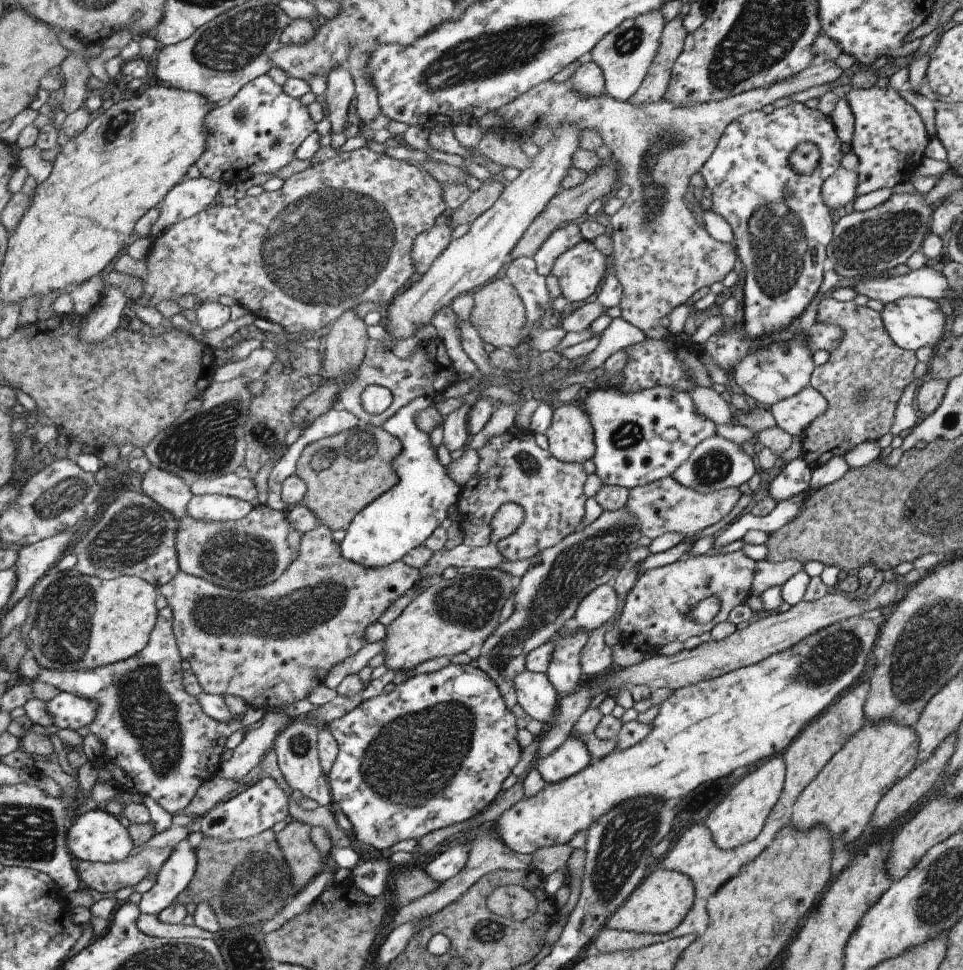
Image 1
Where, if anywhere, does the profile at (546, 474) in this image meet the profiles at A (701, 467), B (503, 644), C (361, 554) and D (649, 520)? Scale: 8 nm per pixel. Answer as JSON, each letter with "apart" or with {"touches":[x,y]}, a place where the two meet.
{"A":"apart","B":{"touches":[556,543]},"C":{"touches":[460,496]},"D":"apart"}

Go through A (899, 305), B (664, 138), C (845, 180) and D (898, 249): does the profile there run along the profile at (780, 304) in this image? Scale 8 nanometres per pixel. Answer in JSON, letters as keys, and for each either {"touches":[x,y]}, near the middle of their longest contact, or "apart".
{"A":"apart","B":{"touches":[722,133]},"C":{"touches":[820,188]},"D":{"touches":[827,243]}}

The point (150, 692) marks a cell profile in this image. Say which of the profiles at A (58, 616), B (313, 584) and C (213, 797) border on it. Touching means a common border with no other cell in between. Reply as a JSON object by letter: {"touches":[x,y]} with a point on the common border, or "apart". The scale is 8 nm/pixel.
{"A":{"touches":[109,663]},"B":{"touches":[174,633]},"C":{"touches":[194,796]}}

